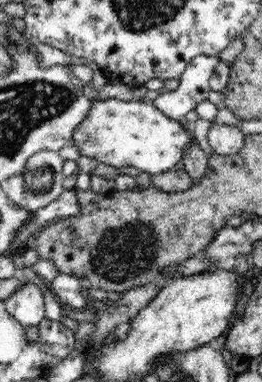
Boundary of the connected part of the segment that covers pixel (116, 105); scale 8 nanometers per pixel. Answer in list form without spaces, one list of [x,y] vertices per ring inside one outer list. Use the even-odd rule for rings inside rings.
[[[139,97],[130,101],[104,98],[91,102],[87,115],[74,127],[70,143],[81,156],[112,168],[134,166],[155,175],[181,161],[189,136],[183,129],[182,120],[170,120]]]

